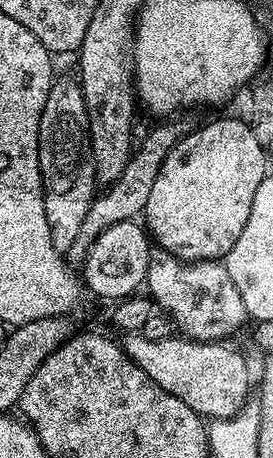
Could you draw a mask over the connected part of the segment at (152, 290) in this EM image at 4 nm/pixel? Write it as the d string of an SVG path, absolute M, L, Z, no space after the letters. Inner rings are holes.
M168 253L152 257L147 266L145 290L154 305L171 313L173 321L179 325L178 333L192 342L226 343L246 322L249 315L233 276L229 276L226 265L218 261L198 261L188 264Z

